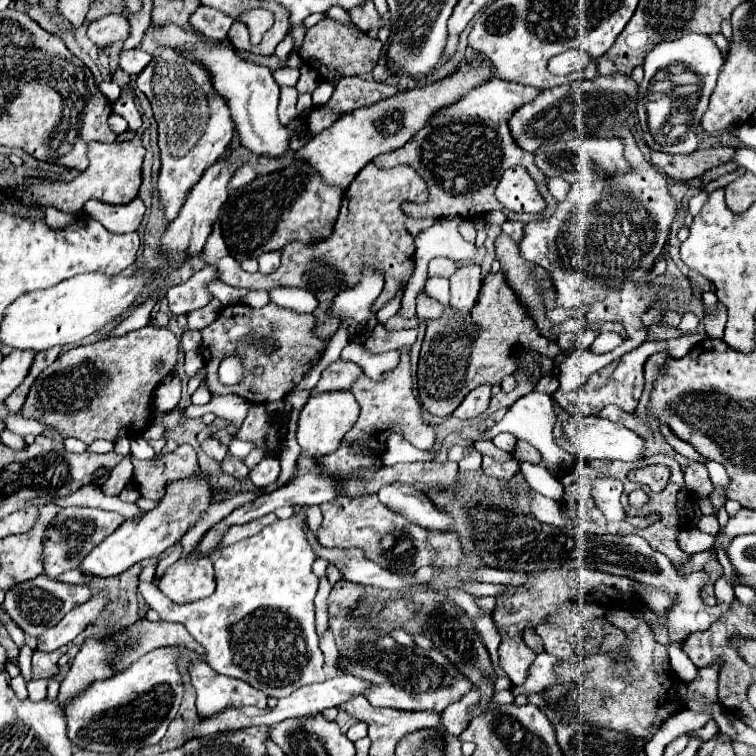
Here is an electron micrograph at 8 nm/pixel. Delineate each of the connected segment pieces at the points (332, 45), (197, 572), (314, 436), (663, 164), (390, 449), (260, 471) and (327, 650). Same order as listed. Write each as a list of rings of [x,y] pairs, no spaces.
[[[327,18],[305,32],[305,40],[303,40],[303,46],[299,48],[299,56],[305,64],[313,66],[327,80],[327,78],[341,78],[341,76],[355,76],[355,74],[371,72],[381,56],[381,48],[383,44],[379,40],[371,40],[359,28],[343,26]]]
[[[195,558],[191,562],[175,562],[163,572],[159,590],[177,604],[187,604],[211,596],[215,591],[213,560]]]
[[[351,392],[313,394],[299,412],[299,420],[297,420],[295,438],[301,446],[301,452],[311,458],[321,458],[335,452],[341,446],[341,440],[347,434],[347,430],[355,424],[357,416],[359,416],[359,404]]]
[[[709,148],[709,150],[695,150],[693,154],[673,156],[663,152],[651,152],[651,164],[665,172],[673,180],[693,180],[703,172],[725,164],[735,154],[733,148]]]
[[[391,434],[387,438],[385,450],[381,454],[381,462],[385,466],[391,466],[391,464],[397,464],[397,462],[430,461],[434,457],[435,455],[432,452],[417,450],[401,434]]]
[[[265,456],[255,466],[255,470],[249,472],[249,478],[257,488],[267,488],[277,480],[277,476],[279,476],[279,456]]]
[[[328,629],[324,636],[320,639],[319,647],[323,652],[325,662],[330,663],[336,669],[338,674],[342,674],[343,672],[340,669],[338,663],[339,652],[336,647],[334,636],[330,629]]]

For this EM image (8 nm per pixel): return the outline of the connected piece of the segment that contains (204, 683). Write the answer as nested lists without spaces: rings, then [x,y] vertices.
[[[197,662],[189,666],[191,682],[197,690],[197,712],[201,718],[219,714],[231,706],[257,706],[267,708],[267,696],[247,682],[227,678],[215,672],[209,664]]]

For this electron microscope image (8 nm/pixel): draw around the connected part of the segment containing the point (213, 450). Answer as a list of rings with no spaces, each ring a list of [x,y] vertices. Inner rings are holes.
[[[209,436],[209,438],[201,444],[201,450],[203,450],[209,458],[213,458],[213,460],[217,460],[217,462],[221,462],[221,460],[225,458],[225,454],[227,454],[227,446],[225,446],[217,436]]]

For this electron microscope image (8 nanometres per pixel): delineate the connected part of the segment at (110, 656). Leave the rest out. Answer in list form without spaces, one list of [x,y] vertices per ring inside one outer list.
[[[137,620],[135,624],[131,624],[131,626],[123,628],[123,630],[115,630],[115,632],[111,632],[105,638],[89,636],[81,644],[81,650],[75,656],[75,660],[71,662],[71,668],[69,668],[67,676],[63,678],[63,682],[61,682],[57,700],[59,700],[61,708],[65,708],[67,702],[69,702],[69,698],[75,698],[75,694],[81,694],[87,686],[91,686],[91,682],[103,680],[103,678],[111,678],[115,674],[121,674],[127,666],[131,666],[133,662],[137,662],[149,650],[161,648],[161,646],[173,646],[173,644],[191,646],[191,642],[193,642],[193,650],[195,652],[205,654],[205,650],[191,638],[191,634],[185,630],[185,626],[179,626],[179,624],[173,624],[173,622],[165,622],[165,620],[157,620],[157,622]]]

